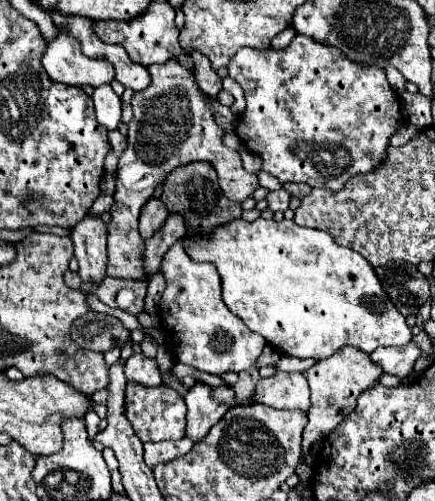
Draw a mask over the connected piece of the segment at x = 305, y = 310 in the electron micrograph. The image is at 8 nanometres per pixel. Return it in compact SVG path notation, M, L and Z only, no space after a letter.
M239 218L217 226L217 230L209 234L193 234L187 230L183 246L195 262L215 264L227 308L239 316L249 330L261 334L269 346L283 354L323 360L347 344L371 354L381 346L403 346L411 342L411 328L383 292L373 266L359 252L339 246L327 232L297 226L293 220L275 222L257 218L245 222Z

